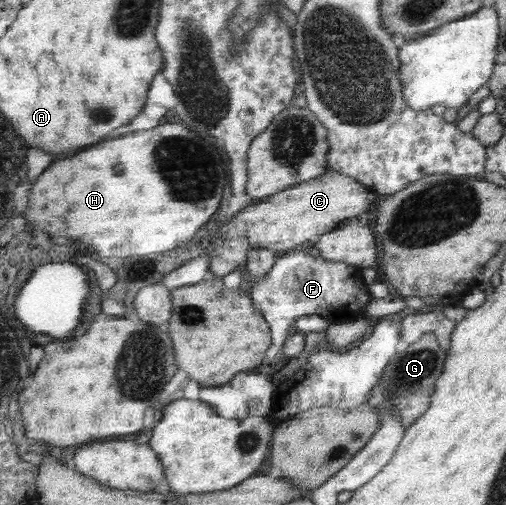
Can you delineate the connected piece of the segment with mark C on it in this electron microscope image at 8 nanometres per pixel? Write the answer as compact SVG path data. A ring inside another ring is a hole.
M329 169L325 175L298 186L272 195L270 198L255 201L226 222L227 233L223 244L210 249L210 272L221 278L237 269L237 265L247 265L250 249L255 246L271 248L278 257L299 249L303 243L317 243L321 235L337 229L341 221L357 215L366 215L380 195L371 191L360 181Z

